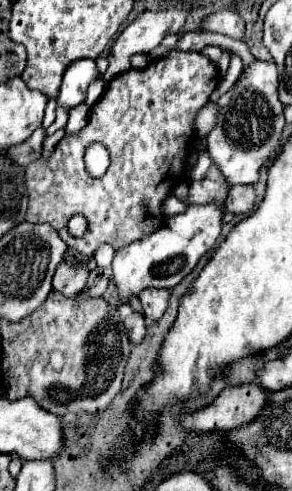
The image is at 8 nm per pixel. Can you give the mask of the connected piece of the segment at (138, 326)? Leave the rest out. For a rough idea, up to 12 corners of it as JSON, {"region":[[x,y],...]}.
{"region":[[120,305],[120,317],[132,343],[146,333],[146,319],[130,305]]}

